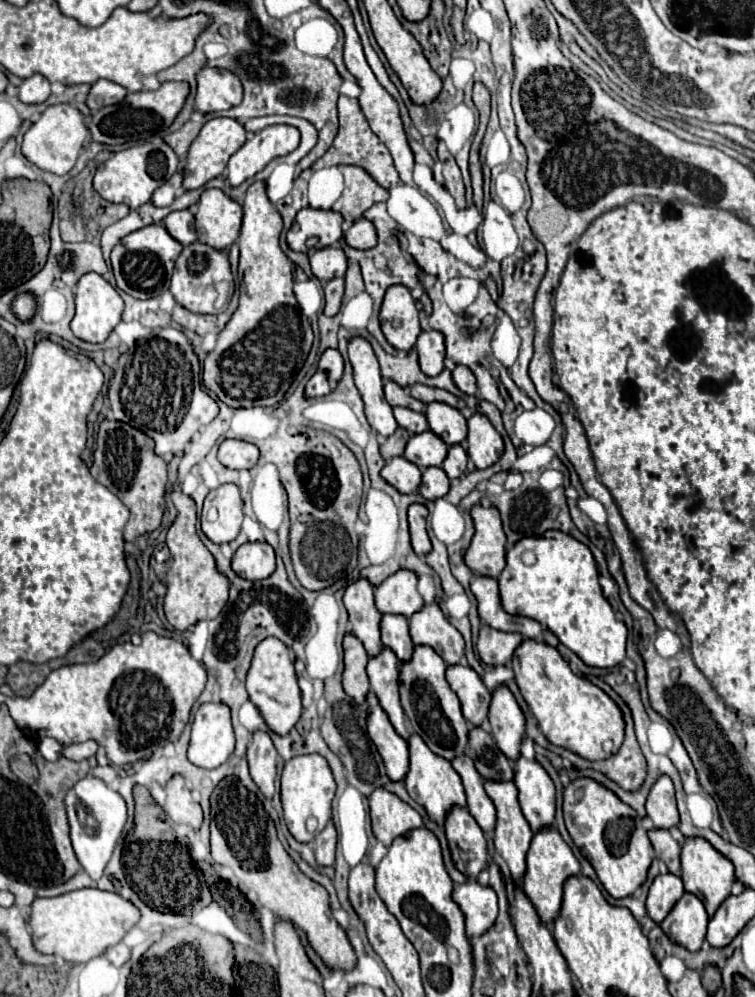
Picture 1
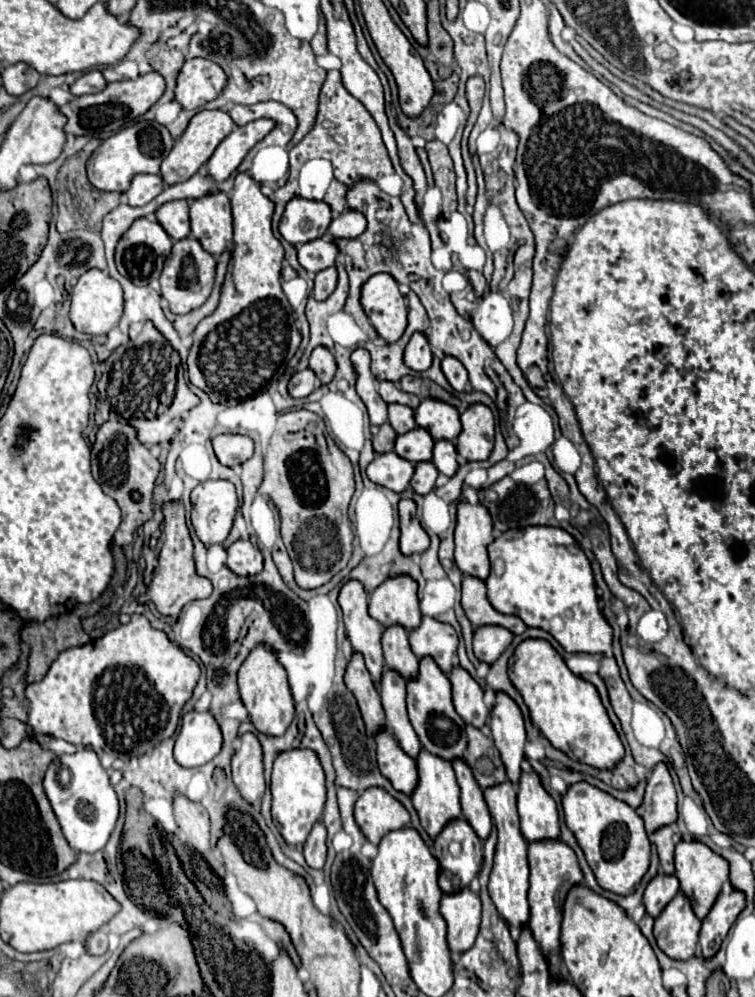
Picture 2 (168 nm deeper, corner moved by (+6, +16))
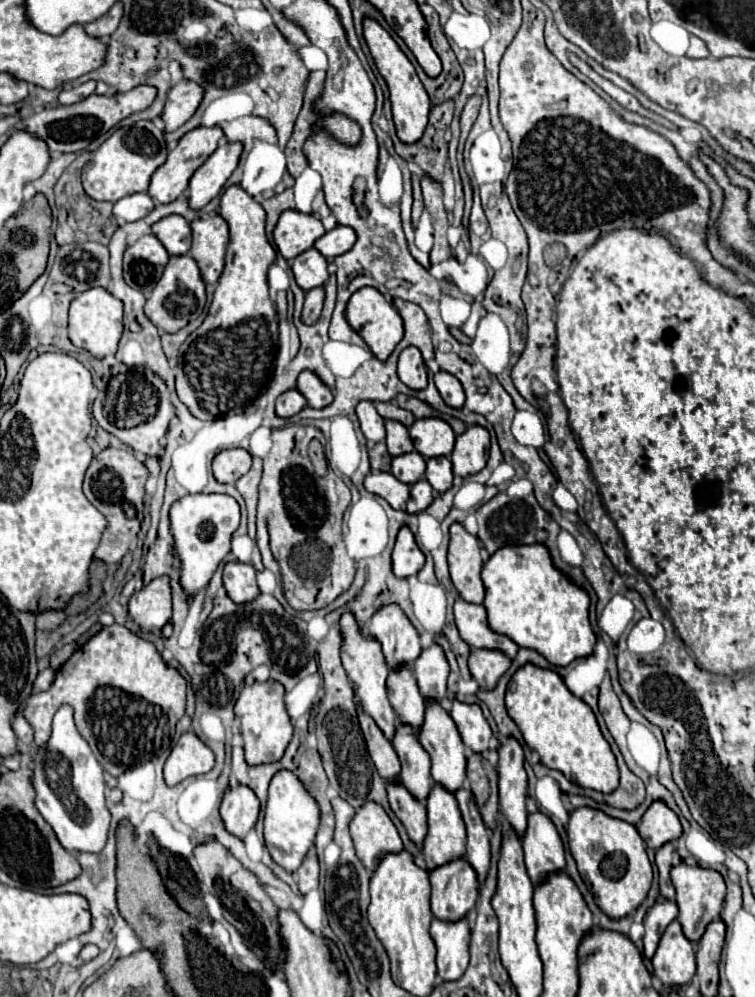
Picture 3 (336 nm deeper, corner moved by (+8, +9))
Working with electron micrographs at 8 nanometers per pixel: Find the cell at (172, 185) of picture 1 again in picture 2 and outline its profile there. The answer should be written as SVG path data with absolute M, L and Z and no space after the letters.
M141 174L131 180L131 188L127 190L129 206L145 206L153 198L157 198L163 190L163 180L159 174Z

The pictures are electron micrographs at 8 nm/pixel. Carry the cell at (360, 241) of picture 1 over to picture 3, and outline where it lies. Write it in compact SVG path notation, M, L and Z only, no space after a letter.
M337 225L335 229L327 231L323 237L319 237L315 241L315 247L327 257L327 259L333 259L337 255L343 255L347 253L353 245L355 245L355 231L351 227L343 227L343 225Z

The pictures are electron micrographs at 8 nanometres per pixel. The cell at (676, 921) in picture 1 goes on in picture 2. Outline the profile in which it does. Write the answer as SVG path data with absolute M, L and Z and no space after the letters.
M679 892L655 920L657 946L673 960L689 960L697 950L697 936L701 920L691 910L691 904L683 892Z

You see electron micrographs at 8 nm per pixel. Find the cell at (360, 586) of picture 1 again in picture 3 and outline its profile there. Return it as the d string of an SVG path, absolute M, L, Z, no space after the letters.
M351 611L343 613L343 617L341 617L341 635L343 635L341 661L343 661L343 667L349 675L349 679L357 685L355 693L361 699L361 707L365 713L369 713L377 721L381 731L391 739L393 731L395 731L395 711L387 699L385 679L387 679L389 667L387 667L387 663L383 663L383 651L381 651L379 643L375 643L375 639L371 639L371 635L361 633L359 625L355 623L355 615Z

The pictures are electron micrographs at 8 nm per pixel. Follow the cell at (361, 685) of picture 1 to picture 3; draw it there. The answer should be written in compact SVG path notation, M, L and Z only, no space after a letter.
M359 707L359 725L361 725L369 755L373 759L379 775L383 779L399 779L399 773L401 773L399 757L397 757L391 741L383 735L383 731L379 731L379 725L375 723L375 719L371 719L371 715L367 715L363 711L363 707Z

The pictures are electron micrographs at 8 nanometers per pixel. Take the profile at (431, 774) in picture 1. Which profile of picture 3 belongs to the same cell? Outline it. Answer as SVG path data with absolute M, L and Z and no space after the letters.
M433 783L431 795L427 797L427 835L423 841L423 857L425 857L427 869L445 865L451 859L457 859L463 855L465 855L465 827L463 827L457 799L451 791L447 791L445 787L439 787L439 783Z

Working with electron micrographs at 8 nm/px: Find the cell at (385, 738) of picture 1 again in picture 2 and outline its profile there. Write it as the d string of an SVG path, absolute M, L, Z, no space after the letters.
M387 732L375 736L377 742L377 762L381 774L393 784L395 790L411 796L417 788L417 764L413 758L405 756L397 740Z

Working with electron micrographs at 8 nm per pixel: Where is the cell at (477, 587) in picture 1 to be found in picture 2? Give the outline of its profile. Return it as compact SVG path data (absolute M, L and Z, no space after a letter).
M473 576L463 578L463 594L461 594L461 608L473 626L501 626L507 628L511 634L523 634L525 624L517 616L505 616L497 612L487 600L485 582L473 580Z

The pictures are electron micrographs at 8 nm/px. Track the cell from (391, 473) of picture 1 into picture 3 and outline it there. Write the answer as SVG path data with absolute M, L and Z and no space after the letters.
M371 471L365 477L365 489L387 499L393 509L401 509L403 503L409 499L411 487L407 483L401 483L399 479L395 479L395 475L387 471Z

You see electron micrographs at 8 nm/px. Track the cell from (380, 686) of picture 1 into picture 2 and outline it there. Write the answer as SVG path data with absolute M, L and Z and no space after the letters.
M385 670L379 694L383 700L383 710L385 710L387 726L389 726L391 734L397 738L403 752L409 754L413 760L417 760L419 752L423 750L423 744L421 744L419 736L415 734L415 730L409 722L409 716L407 716L405 680L401 680L401 676L397 676L397 672Z

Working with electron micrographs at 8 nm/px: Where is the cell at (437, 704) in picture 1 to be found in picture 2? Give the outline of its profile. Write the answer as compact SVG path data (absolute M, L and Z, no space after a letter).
M421 660L419 664L421 664L421 672L417 680L407 682L409 720L427 752L447 762L463 760L467 748L467 734L465 734L465 722L461 720L461 716L457 716L451 702L451 682L437 668L437 664L433 664L433 660Z

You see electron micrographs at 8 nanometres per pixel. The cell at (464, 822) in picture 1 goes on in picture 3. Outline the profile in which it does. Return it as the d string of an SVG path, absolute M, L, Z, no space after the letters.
M465 857L453 859L429 871L431 879L431 911L437 919L461 919L477 901L479 879Z

